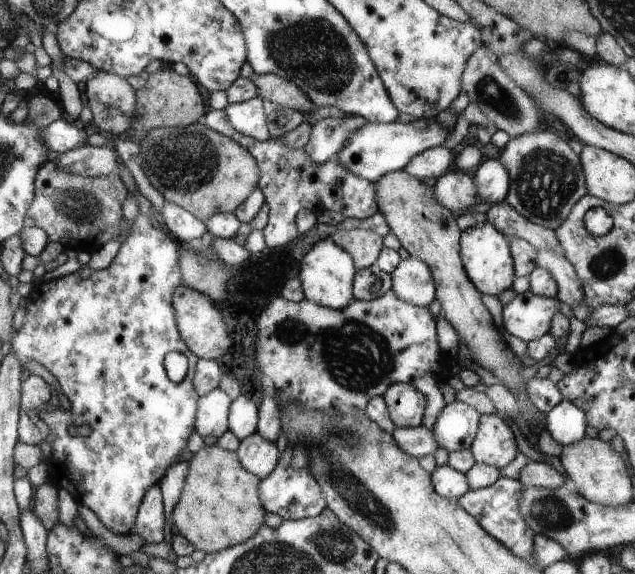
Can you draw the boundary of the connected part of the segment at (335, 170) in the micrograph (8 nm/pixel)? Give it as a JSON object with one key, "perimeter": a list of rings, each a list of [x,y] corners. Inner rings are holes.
{"perimeter":[[[211,109],[210,113],[203,117],[203,123],[210,129],[222,133],[224,137],[228,136],[232,141],[238,142],[238,145],[245,147],[256,158],[258,169],[261,169],[257,187],[265,194],[266,205],[269,207],[269,219],[263,228],[264,240],[268,248],[285,246],[290,241],[294,241],[299,234],[294,225],[296,213],[304,207],[316,211],[316,207],[320,205],[320,195],[322,195],[322,203],[326,201],[326,210],[340,212],[346,219],[352,217],[364,221],[379,212],[373,182],[354,175],[350,169],[340,165],[336,157],[330,157],[322,165],[312,165],[314,161],[304,151],[304,147],[294,149],[281,138],[270,137],[258,141],[242,135],[230,125],[225,109]]]}

